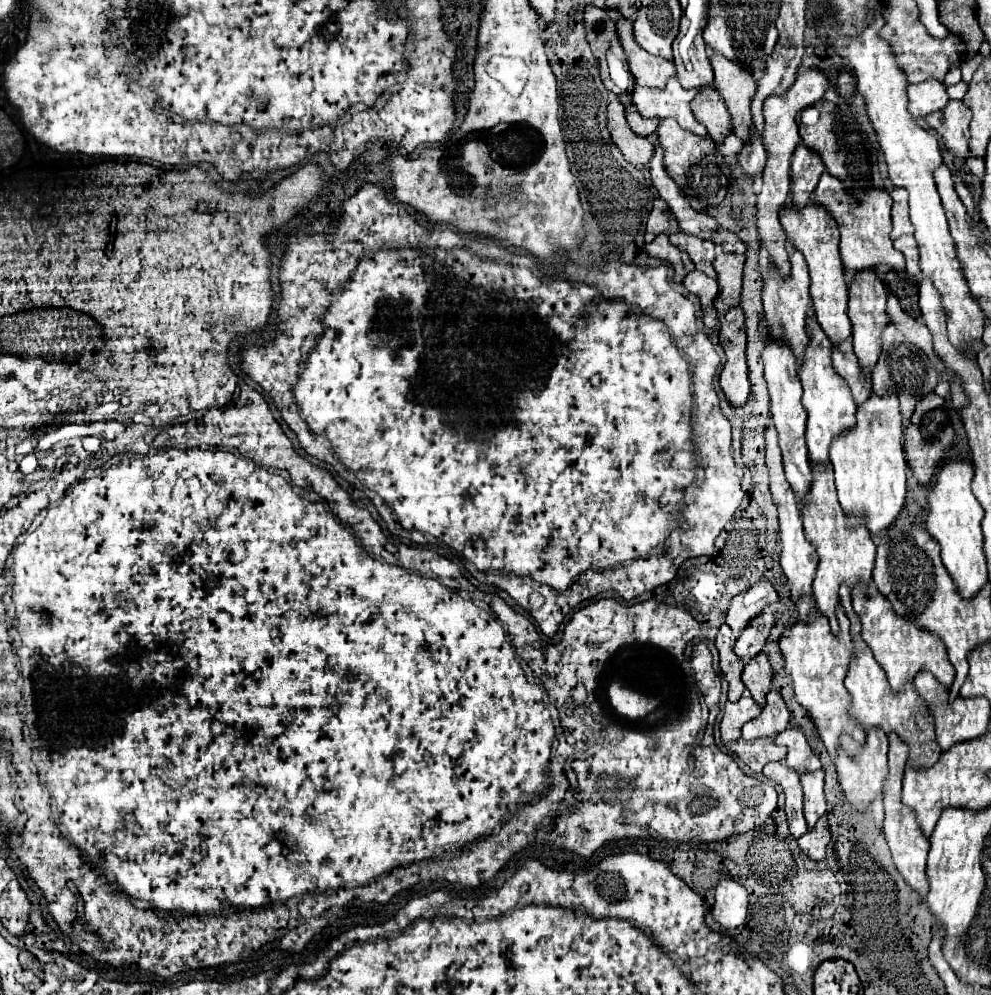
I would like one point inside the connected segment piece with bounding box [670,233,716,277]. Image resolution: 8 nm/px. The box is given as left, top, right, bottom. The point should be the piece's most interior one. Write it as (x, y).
(702, 252)

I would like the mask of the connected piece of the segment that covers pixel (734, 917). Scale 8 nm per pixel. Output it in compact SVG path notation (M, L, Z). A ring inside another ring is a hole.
M724 879L716 887L716 901L712 905L712 917L724 931L742 927L748 913L748 893L734 879Z

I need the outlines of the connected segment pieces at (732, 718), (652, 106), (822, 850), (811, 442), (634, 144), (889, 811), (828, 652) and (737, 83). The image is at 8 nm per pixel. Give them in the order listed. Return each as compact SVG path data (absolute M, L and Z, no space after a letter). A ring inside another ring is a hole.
M742 697L736 703L726 701L724 705L724 717L720 723L720 733L722 733L722 741L730 743L730 741L738 741L740 739L740 729L744 723L748 723L750 719L760 715L760 707L752 697Z
M670 77L666 81L666 87L654 89L654 87L642 87L636 85L632 93L632 101L642 117L674 117L686 131L694 135L706 135L706 129L694 119L692 113L692 99L700 93L700 89L684 89L678 81L678 77Z
M822 817L822 819L818 819L814 831L808 831L806 835L802 835L798 839L798 845L800 845L802 853L806 853L810 859L822 861L826 857L828 841L830 841L830 825L828 825L828 819Z
M810 307L810 347L806 349L806 363L802 363L798 375L804 387L802 405L808 413L808 425L806 425L806 443L810 461L822 467L828 467L828 449L830 443L852 431L856 425L856 405L852 401L850 389L846 387L846 381L830 367L830 339L826 339L824 331L814 323L814 309Z
M618 99L608 103L608 129L612 133L614 143L624 153L626 161L630 161L632 165L646 165L652 159L654 145L648 141L648 137L636 135L630 129L626 121L624 105Z
M890 739L890 751L888 751L888 767L890 767L890 775L884 783L884 811L886 811L886 819L884 819L884 835L886 841L890 845L892 851L892 861L898 869L898 873L904 877L904 881L920 895L926 897L928 893L928 883L926 883L926 855L928 855L928 841L922 835L922 831L918 831L918 823L914 819L914 815L910 815L910 811L906 811L906 805L900 801L900 791L902 791L902 773L906 767L906 747L902 747L902 743L898 743L898 739Z
M838 607L838 621L842 631L840 639L834 639L828 619L824 615L818 615L818 611L812 613L808 625L796 623L792 631L784 633L780 639L780 651L786 661L784 669L786 669L786 675L792 679L794 697L808 711L832 759L836 759L836 749L840 749L842 733L854 737L858 743L864 743L866 739L866 731L862 731L858 723L850 719L850 713L848 713L850 693L844 687L844 677L854 659L854 643L848 635L848 619L842 607Z
M712 55L712 69L714 69L714 89L720 91L734 125L734 135L748 143L752 131L752 113L750 103L756 93L756 83L752 75L746 75L742 67L736 63L728 63L720 55Z

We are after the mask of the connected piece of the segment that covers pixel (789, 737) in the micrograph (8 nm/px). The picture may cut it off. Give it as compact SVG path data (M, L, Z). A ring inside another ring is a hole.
M786 729L786 731L782 731L782 735L778 735L774 739L774 743L788 747L786 765L790 769L798 771L800 775L820 769L820 759L814 755L814 751L810 749L806 737L798 729Z

